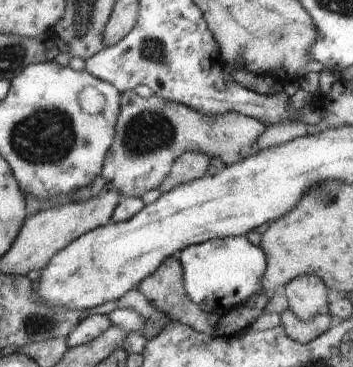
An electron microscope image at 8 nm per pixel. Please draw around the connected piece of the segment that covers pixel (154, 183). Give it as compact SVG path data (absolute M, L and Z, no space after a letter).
M134 90L125 92L122 94L114 142L106 153L101 170L100 176L106 182L104 189L117 190L122 197L133 196L141 199L145 193L161 185L161 182L169 175L173 162L185 152L204 153L210 158L221 159L225 166L235 165L260 151L257 140L266 129L267 127L255 118L238 113L229 112L222 116L206 116L184 105L165 101L156 95L143 99Z

